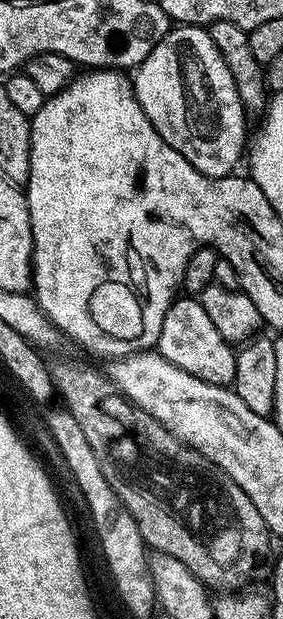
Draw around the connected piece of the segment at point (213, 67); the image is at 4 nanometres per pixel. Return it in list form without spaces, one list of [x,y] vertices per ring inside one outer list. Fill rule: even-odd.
[[[176,25],[132,73],[133,93],[155,130],[195,170],[227,176],[247,152],[247,113],[239,102],[231,70],[202,25]]]

